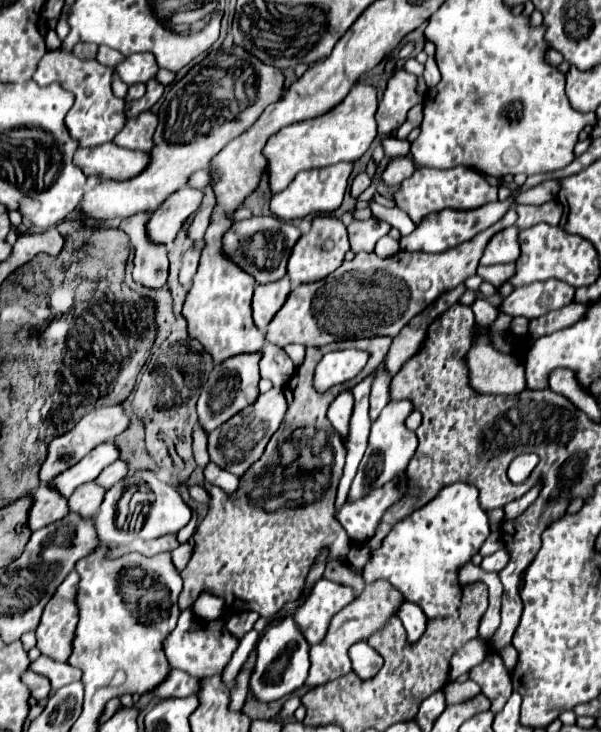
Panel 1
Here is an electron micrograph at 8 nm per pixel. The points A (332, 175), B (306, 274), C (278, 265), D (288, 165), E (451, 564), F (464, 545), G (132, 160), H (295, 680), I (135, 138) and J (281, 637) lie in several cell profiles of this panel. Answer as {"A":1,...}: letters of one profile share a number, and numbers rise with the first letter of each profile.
{"A":1,"B":2,"C":3,"D":4,"E":5,"F":5,"G":6,"H":7,"I":8,"J":7}

